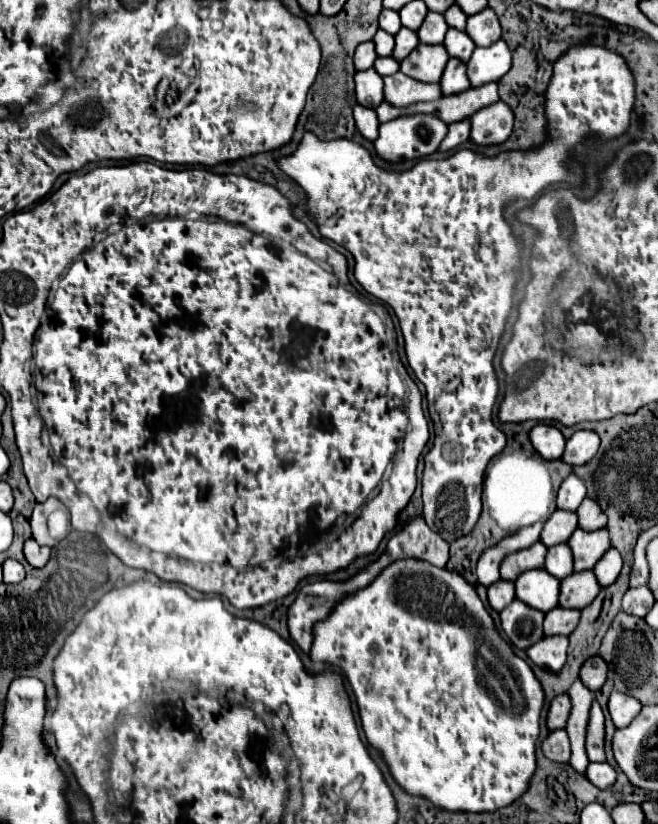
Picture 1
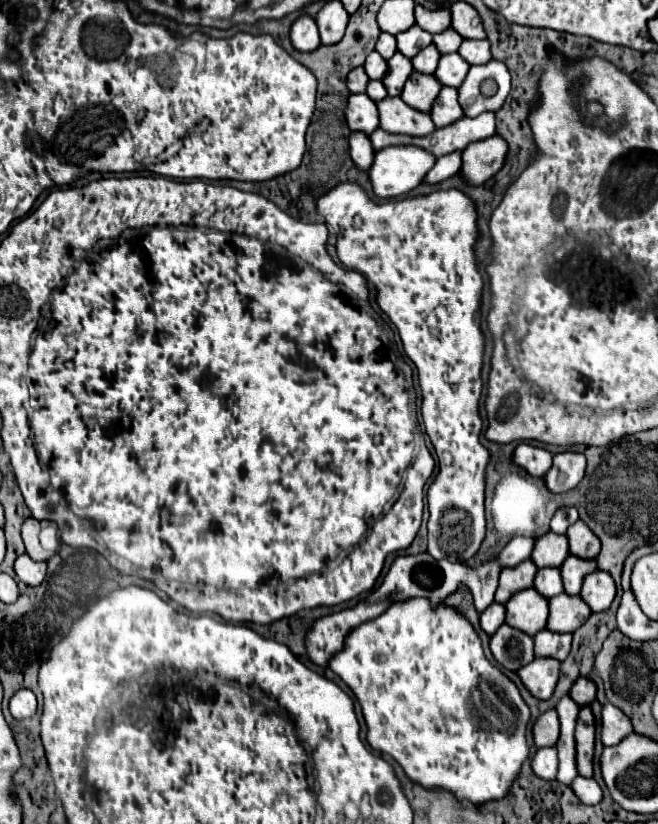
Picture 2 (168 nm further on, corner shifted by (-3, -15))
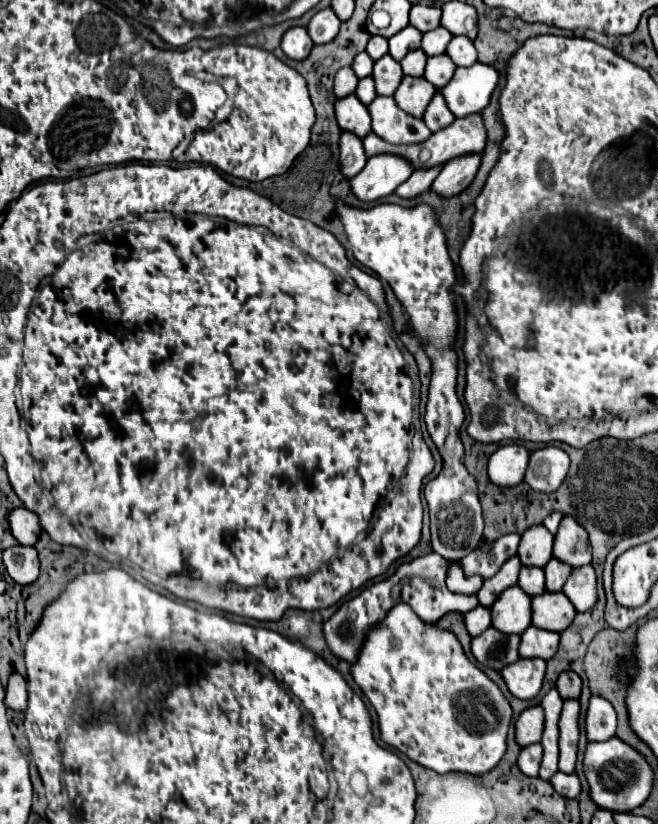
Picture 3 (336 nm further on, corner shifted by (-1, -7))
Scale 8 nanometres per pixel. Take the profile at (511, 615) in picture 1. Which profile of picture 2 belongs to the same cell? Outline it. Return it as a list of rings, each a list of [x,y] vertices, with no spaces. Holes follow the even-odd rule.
[[[500,626],[490,640],[490,650],[496,662],[508,670],[520,670],[534,660],[534,638],[522,630]]]

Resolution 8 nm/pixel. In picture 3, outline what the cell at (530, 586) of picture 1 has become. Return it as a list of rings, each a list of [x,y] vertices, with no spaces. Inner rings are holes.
[[[518,586],[504,590],[490,608],[492,628],[504,634],[522,634],[530,626],[532,610],[528,594],[520,592]]]

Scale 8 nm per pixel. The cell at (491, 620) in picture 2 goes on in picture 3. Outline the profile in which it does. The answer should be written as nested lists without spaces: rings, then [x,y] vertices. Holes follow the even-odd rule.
[[[476,608],[476,610],[470,610],[468,614],[464,614],[464,624],[466,624],[466,630],[468,634],[474,638],[474,636],[480,636],[480,632],[484,632],[488,626],[490,626],[490,616],[488,616],[488,608]]]

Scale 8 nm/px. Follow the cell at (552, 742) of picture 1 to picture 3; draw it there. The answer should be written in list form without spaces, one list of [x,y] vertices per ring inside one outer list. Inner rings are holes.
[[[532,744],[532,746],[526,746],[526,748],[520,750],[516,764],[518,764],[518,768],[520,768],[520,772],[524,776],[532,776],[532,778],[538,776],[538,770],[540,770],[540,752],[542,752],[540,744]]]

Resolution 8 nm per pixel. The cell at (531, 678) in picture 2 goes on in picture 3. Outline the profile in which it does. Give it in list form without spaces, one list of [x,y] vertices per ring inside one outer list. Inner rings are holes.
[[[540,658],[516,660],[514,664],[500,670],[510,694],[520,700],[530,700],[540,692],[544,672],[546,672],[546,662]]]

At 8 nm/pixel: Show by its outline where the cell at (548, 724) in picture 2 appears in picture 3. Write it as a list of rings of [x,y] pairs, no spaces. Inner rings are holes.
[[[540,706],[526,708],[516,720],[516,742],[518,746],[530,746],[540,742],[544,730],[544,710]]]

